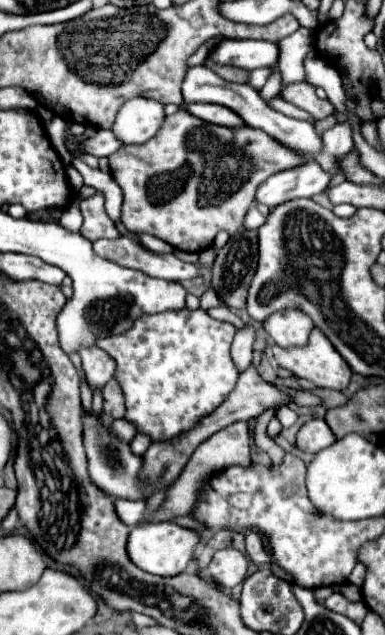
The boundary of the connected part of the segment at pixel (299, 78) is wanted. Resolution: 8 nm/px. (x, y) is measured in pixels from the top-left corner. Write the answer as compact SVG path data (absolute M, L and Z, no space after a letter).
M300 27L289 38L281 40L279 46L281 46L279 70L283 76L283 86L295 84L295 82L305 82L303 60L311 50L315 50L314 32Z

